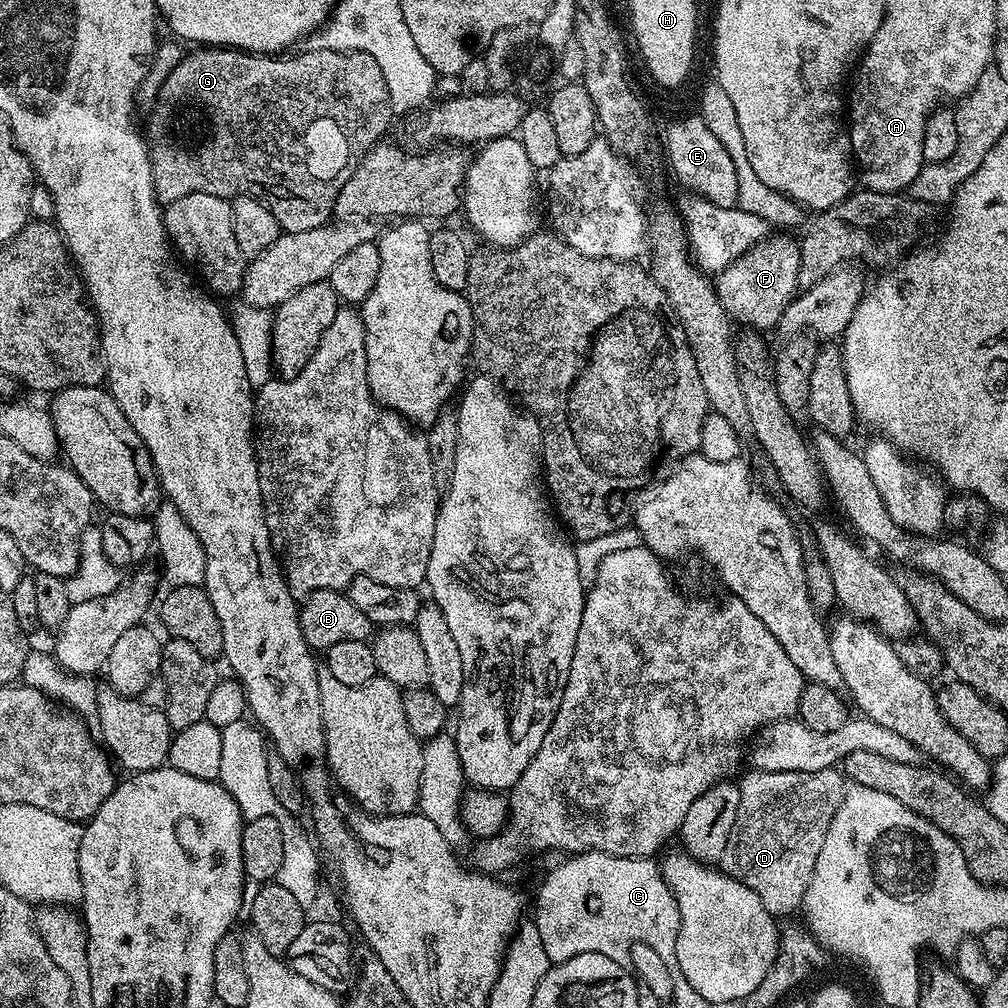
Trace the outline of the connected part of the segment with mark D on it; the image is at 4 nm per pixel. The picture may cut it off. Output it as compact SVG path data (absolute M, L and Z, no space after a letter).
M835 767L813 773L748 770L738 783L738 814L719 867L756 891L772 917L788 916L804 903L818 850L844 797L845 777Z

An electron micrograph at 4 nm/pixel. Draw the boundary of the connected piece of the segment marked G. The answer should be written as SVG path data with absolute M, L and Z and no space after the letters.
M200 46L196 52L184 54L177 65L170 70L169 77L161 86L155 107L147 117L146 139L152 153L152 181L156 198L161 205L173 204L178 198L186 194L201 192L231 198L234 196L253 196L261 200L278 218L284 232L301 232L314 230L329 223L333 219L336 199L346 186L350 174L354 174L356 167L368 151L385 139L384 131L388 123L394 119L390 94L387 90L386 79L382 76L381 67L374 62L369 54L360 52L335 52L330 49L302 50L297 56L285 55L283 58L273 58L268 54L253 54L242 52L235 48L223 46Z

